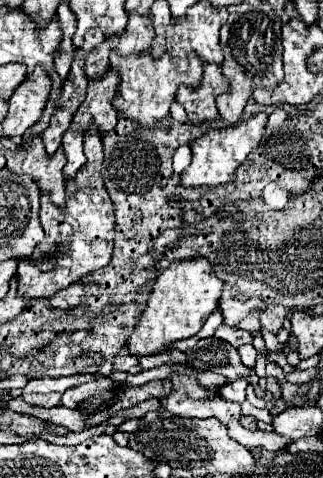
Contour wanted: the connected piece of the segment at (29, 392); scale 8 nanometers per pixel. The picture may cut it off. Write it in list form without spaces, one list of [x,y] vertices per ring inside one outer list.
[[[104,363],[94,374],[77,374],[77,376],[63,376],[63,378],[41,378],[29,380],[27,386],[21,390],[21,398],[33,406],[53,408],[59,404],[61,394],[77,384],[108,377],[113,370],[111,363]]]

